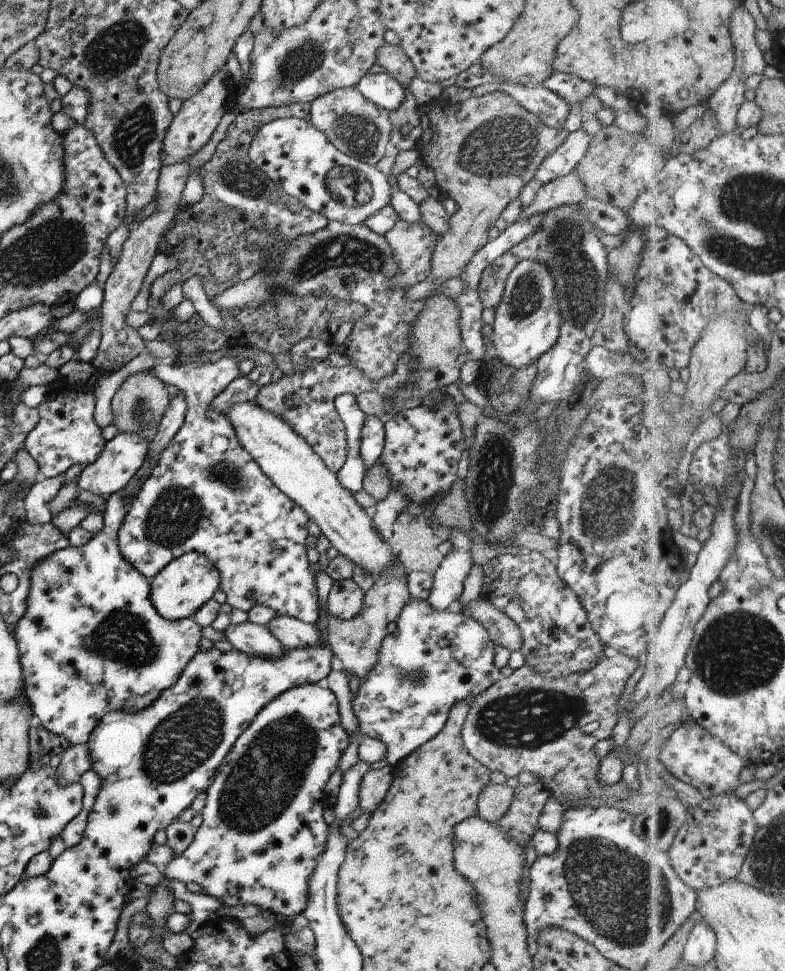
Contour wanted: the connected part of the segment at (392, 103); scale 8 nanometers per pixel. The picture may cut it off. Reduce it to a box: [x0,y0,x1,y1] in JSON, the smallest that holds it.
[355,72,406,112]

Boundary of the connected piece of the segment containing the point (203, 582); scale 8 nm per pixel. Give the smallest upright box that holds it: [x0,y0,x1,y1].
[149,551,218,621]

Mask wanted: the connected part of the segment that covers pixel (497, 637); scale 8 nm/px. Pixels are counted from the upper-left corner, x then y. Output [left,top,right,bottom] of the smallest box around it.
[463,600,521,651]

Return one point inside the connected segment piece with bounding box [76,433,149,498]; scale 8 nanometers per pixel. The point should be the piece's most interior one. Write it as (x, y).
(118, 460)

